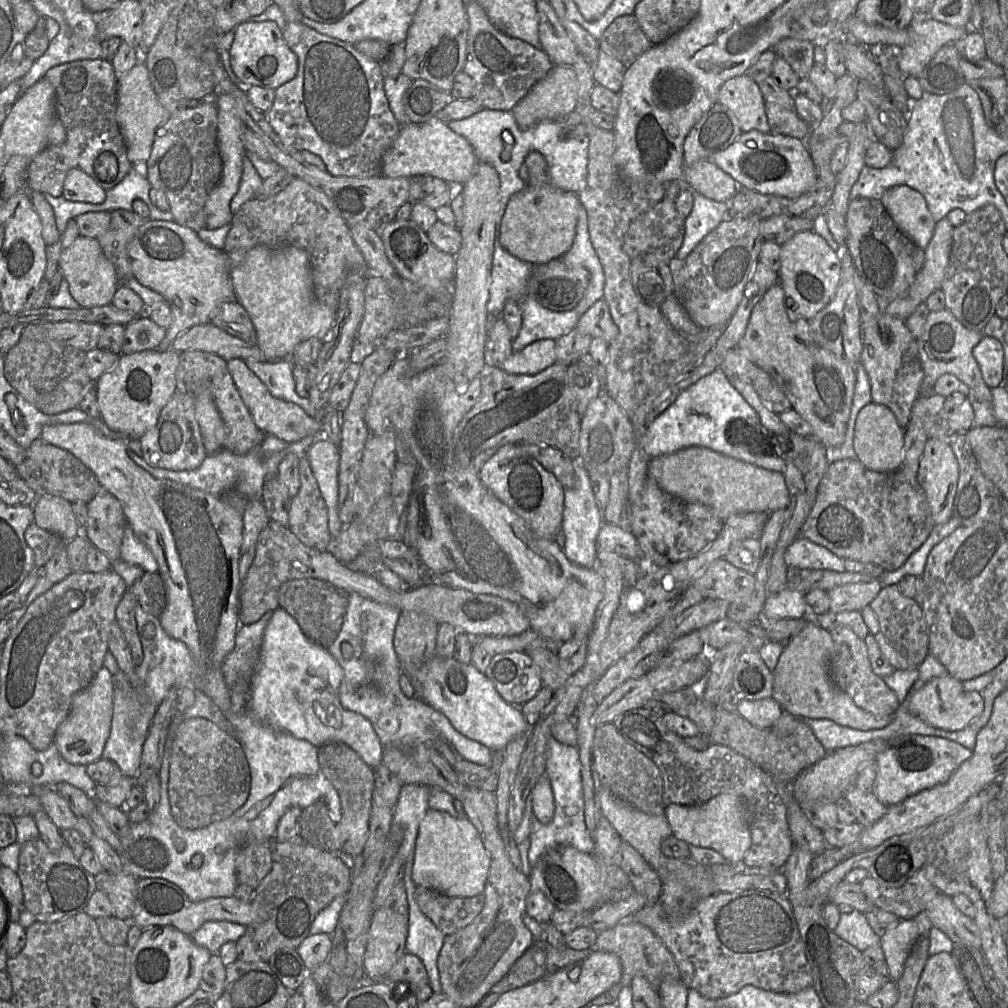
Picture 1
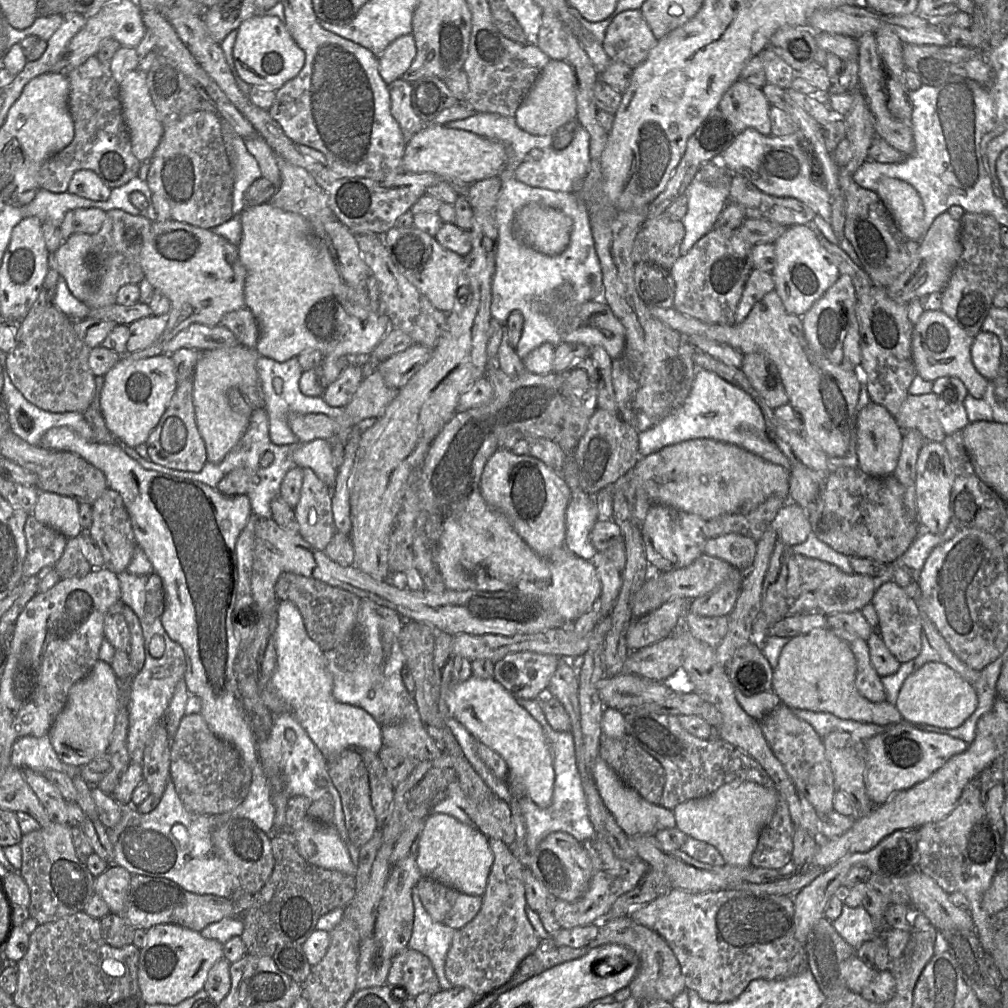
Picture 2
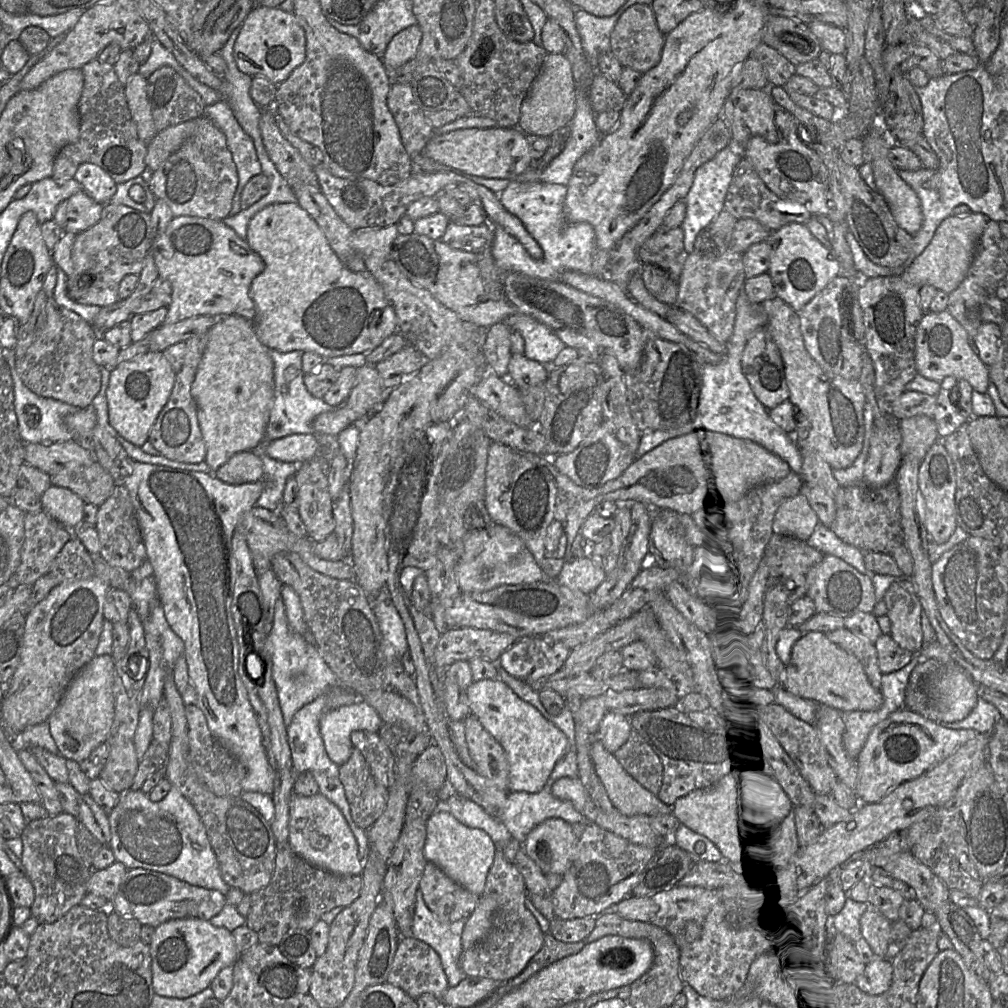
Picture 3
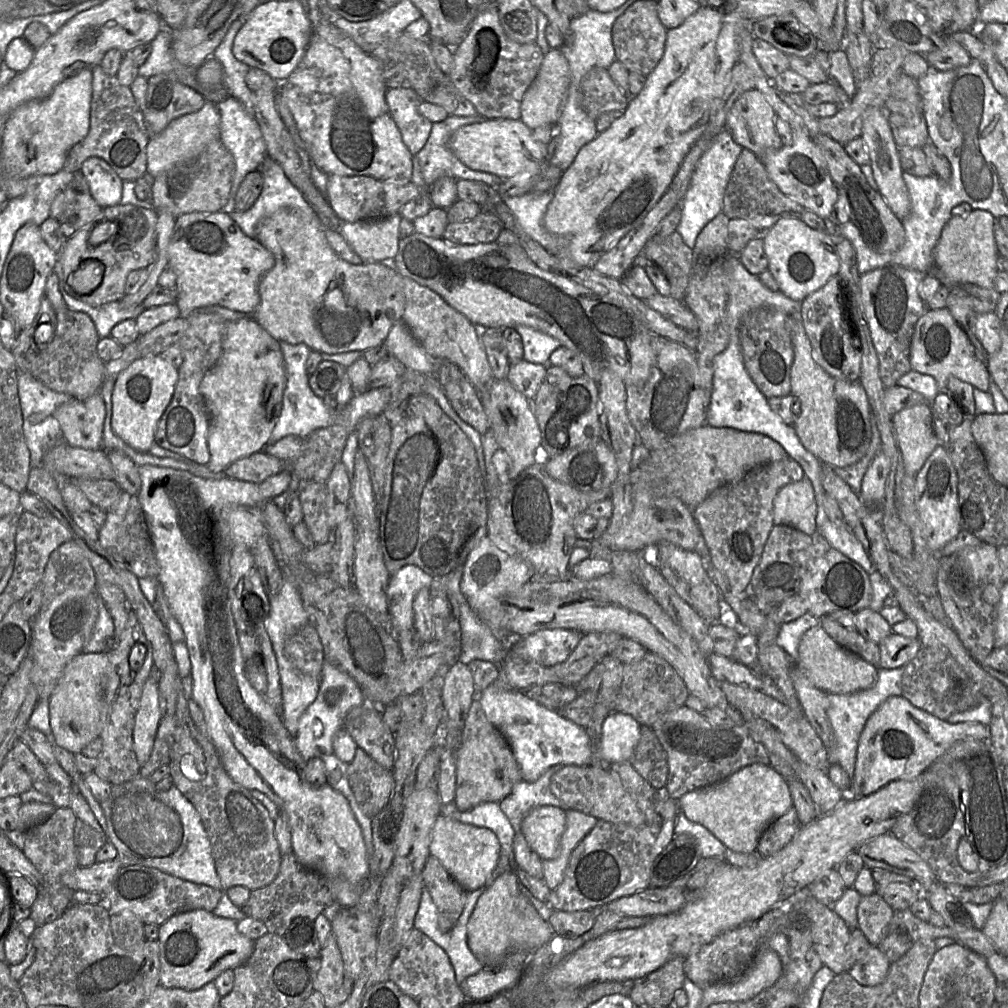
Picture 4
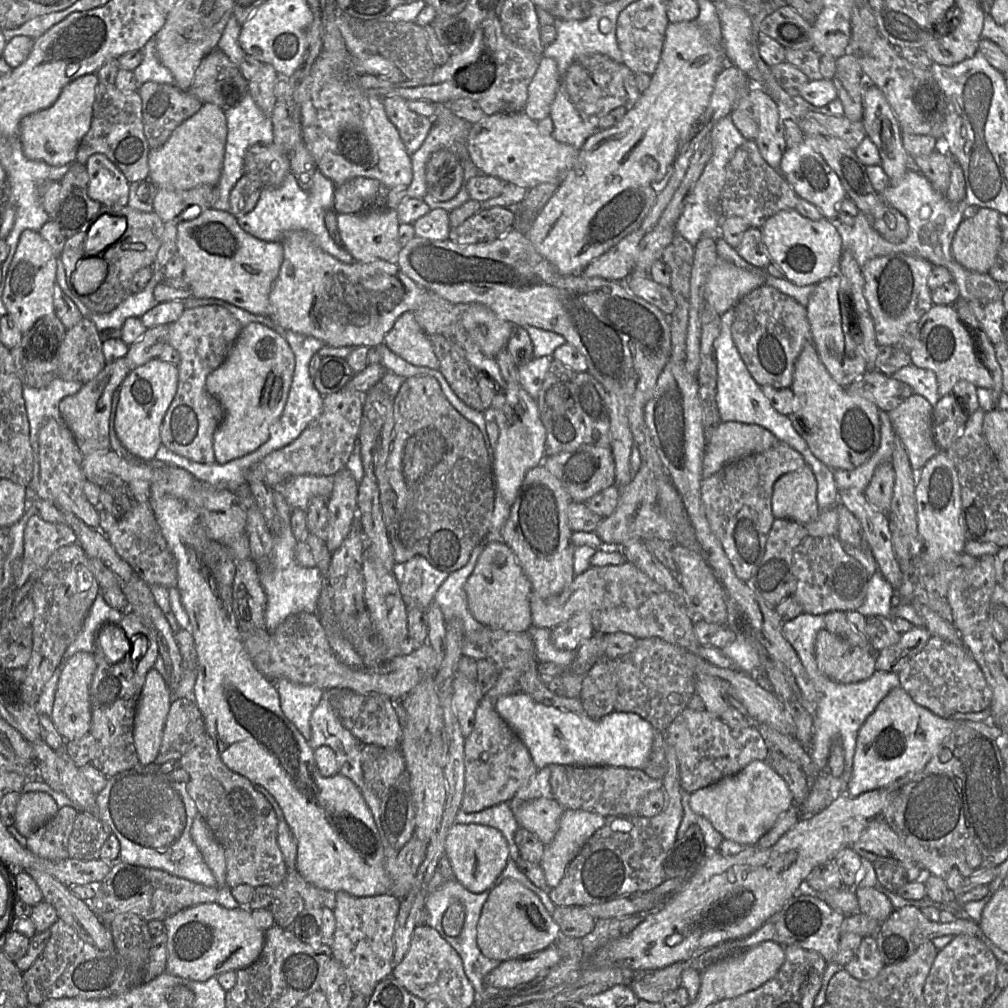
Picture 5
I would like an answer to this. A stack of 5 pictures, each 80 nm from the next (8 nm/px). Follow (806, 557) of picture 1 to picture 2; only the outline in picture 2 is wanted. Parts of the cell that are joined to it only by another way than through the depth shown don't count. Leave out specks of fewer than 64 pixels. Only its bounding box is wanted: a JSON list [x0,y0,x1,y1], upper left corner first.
[791,533,853,574]

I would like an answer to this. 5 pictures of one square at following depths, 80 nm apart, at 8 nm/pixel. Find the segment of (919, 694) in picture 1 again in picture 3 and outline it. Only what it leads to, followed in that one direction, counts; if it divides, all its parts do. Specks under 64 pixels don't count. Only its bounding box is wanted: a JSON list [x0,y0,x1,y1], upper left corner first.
[909,659,979,724]

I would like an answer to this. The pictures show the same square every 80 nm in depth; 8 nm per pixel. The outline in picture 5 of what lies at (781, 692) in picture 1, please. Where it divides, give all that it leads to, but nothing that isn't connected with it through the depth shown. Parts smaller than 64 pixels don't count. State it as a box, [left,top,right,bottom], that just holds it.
[815,629,876,683]

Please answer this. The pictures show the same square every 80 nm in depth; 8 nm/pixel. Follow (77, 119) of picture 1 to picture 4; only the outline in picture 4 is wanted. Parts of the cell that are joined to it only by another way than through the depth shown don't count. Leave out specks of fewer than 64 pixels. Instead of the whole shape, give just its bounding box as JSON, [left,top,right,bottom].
[62,65,149,181]

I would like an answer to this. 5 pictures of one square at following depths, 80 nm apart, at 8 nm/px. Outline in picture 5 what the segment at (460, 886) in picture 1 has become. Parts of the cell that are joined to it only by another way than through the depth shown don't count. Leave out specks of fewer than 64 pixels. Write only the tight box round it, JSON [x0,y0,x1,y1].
[444,823,511,893]

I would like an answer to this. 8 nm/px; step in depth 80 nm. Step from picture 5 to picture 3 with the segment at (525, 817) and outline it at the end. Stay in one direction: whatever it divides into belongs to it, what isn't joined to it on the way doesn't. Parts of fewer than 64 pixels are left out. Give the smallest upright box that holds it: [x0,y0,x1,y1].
[523,818,579,875]

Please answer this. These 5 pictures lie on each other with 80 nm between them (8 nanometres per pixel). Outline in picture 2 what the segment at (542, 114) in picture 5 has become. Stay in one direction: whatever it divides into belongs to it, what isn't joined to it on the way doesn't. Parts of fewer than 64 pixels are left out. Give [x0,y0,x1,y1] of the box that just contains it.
[516,59,577,136]

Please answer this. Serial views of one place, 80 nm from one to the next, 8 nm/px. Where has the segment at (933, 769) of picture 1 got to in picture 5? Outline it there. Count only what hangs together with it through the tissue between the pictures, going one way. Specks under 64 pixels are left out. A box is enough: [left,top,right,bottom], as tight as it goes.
[848,686,1001,797]

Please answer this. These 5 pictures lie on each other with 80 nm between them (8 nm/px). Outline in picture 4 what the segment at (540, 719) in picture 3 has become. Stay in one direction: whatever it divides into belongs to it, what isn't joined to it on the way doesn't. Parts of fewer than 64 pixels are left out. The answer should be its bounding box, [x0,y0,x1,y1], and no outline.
[476,682,596,781]

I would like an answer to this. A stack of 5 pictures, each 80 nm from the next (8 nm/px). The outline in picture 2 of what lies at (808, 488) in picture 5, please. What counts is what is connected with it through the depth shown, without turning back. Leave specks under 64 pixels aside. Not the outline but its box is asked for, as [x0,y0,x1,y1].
[771,502,812,544]

